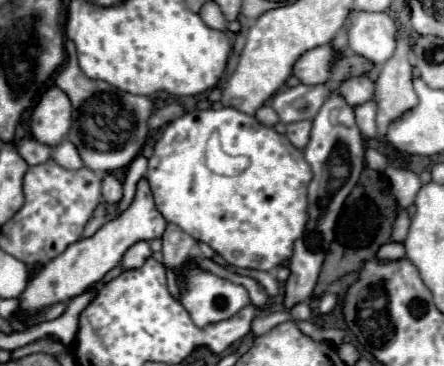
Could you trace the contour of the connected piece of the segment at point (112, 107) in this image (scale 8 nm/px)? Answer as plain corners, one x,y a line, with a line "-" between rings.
65,40
65,52
67,58
55,76
55,84
69,96
73,104
73,124
67,138
79,150
83,164
93,172
109,174
117,168
129,166
133,158
141,152
149,136
147,118
153,112
151,98
127,94
103,80
87,78
77,64
77,52
71,40

